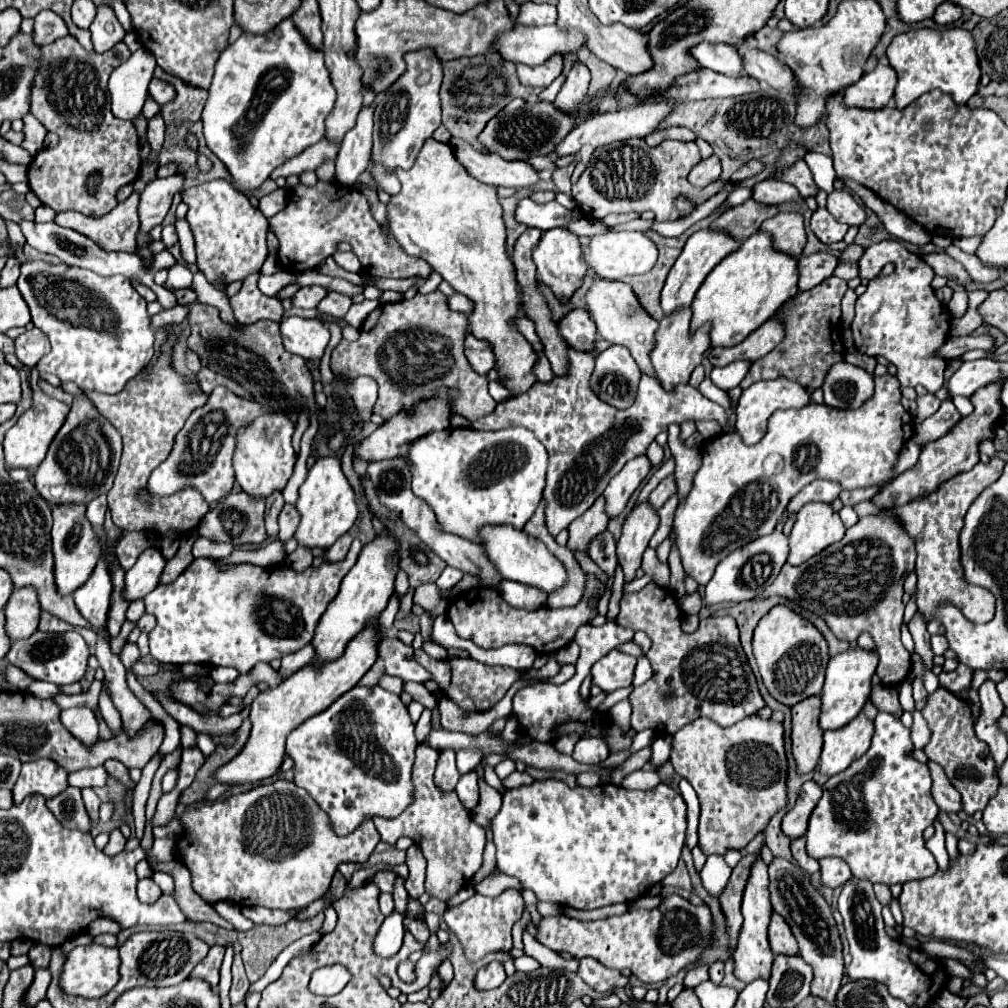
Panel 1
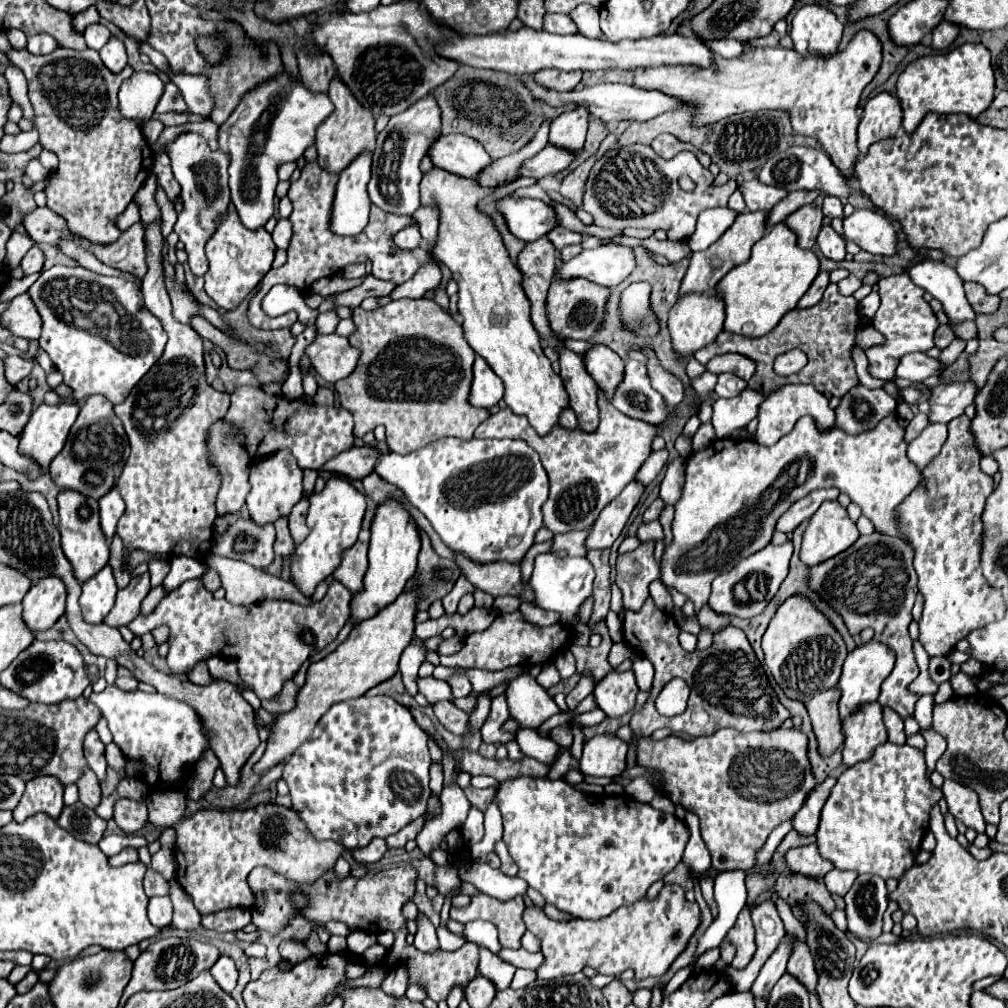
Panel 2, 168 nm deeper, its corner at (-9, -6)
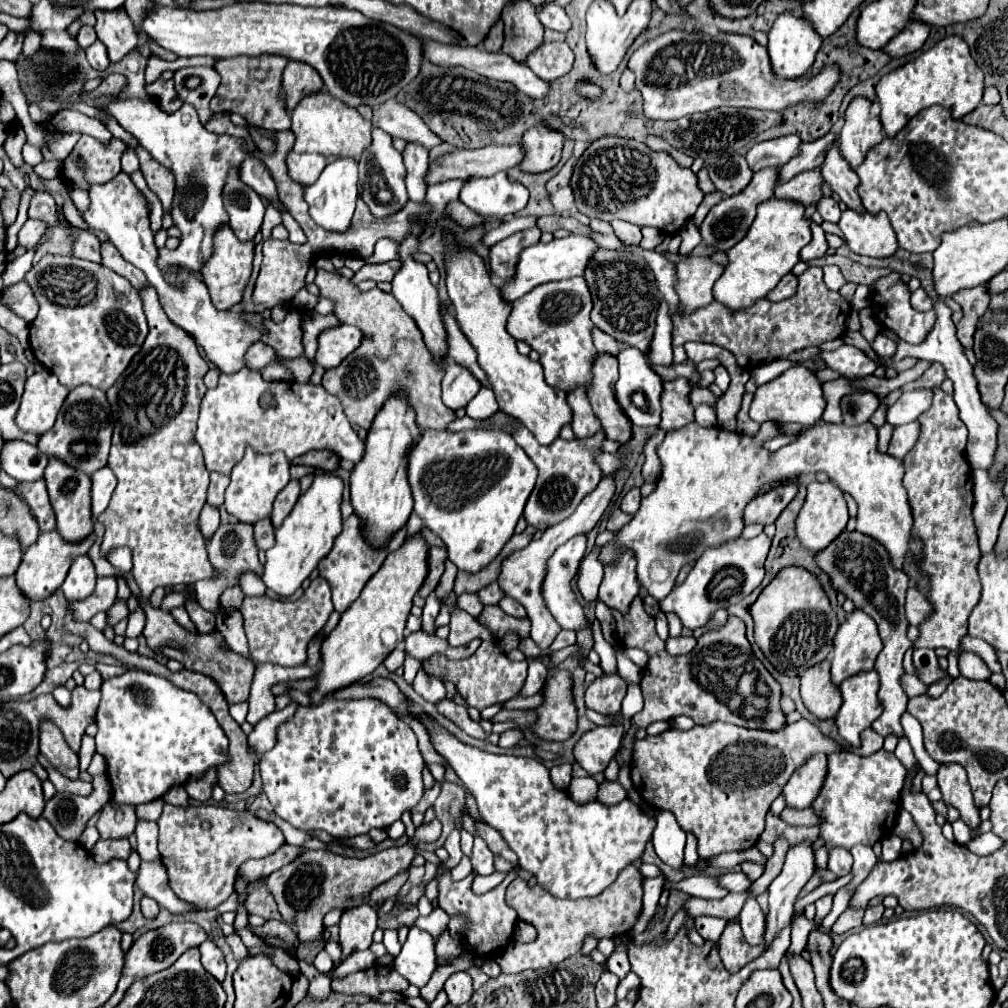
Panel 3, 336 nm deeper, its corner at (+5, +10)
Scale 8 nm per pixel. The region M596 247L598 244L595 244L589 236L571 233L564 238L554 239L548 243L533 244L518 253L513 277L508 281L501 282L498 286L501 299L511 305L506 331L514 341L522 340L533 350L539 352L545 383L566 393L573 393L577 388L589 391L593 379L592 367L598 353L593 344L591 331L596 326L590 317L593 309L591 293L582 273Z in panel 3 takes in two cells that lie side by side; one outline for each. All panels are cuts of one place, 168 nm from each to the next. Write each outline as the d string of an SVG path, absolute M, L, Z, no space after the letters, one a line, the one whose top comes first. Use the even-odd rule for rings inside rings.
M570 233L564 238L554 239L544 244L533 244L522 249L521 253L518 253L517 265L514 265L513 277L498 286L501 299L512 305L532 292L533 288L540 287L540 284L582 276L596 247L598 244L595 244L589 236Z
M582 276L540 284L540 287L533 288L532 292L529 292L524 298L518 299L516 303L511 305L506 331L512 336L514 341L522 340L533 350L539 352L541 357L540 364L544 371L544 380L548 386L566 393L573 393L577 388L589 391L591 380L593 379L592 367L596 354L598 354L591 336L591 331L596 327L590 317L592 309L591 293Z

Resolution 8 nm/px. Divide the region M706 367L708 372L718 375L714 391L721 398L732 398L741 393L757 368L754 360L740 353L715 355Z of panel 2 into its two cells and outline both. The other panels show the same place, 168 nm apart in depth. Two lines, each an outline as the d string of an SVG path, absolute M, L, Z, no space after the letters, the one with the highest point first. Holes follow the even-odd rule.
M740 353L715 355L714 359L711 359L706 367L707 371L712 372L712 374L731 373L746 381L751 379L757 368L754 360Z
M731 373L718 375L718 381L714 388L717 396L721 398L732 398L741 393L747 387L747 381Z

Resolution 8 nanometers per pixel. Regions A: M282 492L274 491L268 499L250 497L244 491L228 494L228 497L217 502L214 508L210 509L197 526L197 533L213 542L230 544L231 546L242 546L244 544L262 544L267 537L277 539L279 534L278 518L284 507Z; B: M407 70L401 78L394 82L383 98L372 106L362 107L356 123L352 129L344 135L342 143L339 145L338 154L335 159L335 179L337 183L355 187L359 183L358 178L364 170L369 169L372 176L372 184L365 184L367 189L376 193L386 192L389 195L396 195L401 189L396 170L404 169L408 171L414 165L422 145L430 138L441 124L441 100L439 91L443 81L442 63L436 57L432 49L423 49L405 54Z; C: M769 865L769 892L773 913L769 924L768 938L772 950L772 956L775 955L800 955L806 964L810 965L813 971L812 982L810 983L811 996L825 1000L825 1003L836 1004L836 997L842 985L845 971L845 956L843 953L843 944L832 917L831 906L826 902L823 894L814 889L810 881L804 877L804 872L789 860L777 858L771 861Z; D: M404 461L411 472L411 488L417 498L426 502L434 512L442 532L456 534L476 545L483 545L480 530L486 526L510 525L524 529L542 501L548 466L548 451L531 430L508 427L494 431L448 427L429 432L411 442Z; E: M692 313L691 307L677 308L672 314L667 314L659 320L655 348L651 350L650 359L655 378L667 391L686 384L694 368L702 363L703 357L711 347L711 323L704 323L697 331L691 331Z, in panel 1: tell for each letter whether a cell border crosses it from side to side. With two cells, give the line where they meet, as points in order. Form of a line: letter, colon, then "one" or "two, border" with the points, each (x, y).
A: two, border (264, 500), (264, 529), (267, 536)
B: two, border (376, 104), (372, 117), (369, 168)
C: two, border (773, 913), (777, 913), (786, 922), (798, 944), (799, 954)
D: one
E: one

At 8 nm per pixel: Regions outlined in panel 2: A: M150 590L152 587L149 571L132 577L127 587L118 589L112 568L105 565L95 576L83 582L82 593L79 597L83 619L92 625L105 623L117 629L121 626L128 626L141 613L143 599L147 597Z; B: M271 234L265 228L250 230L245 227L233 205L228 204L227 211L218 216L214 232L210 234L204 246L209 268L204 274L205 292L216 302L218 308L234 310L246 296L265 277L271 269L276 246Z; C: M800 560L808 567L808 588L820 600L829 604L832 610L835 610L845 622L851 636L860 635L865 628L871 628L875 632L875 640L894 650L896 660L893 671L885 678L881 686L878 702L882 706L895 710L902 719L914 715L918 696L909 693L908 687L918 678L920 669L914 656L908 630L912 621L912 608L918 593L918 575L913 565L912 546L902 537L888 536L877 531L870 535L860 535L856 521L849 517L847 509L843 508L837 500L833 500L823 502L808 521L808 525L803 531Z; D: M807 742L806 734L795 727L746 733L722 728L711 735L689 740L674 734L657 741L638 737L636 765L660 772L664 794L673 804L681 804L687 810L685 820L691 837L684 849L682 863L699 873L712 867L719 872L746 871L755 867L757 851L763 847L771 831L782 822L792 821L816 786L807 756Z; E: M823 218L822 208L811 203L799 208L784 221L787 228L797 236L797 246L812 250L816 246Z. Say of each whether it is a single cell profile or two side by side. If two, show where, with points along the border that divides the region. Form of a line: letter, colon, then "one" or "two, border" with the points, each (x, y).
A: two, border (118, 589), (114, 603), (106, 614), (104, 622)
B: one
C: two, border (859, 534), (853, 543), (845, 549), (818, 564), (812, 565), (808, 569)
D: two, border (687, 811), (693, 811), (699, 818), (700, 836), (709, 853), (712, 866)
E: one

